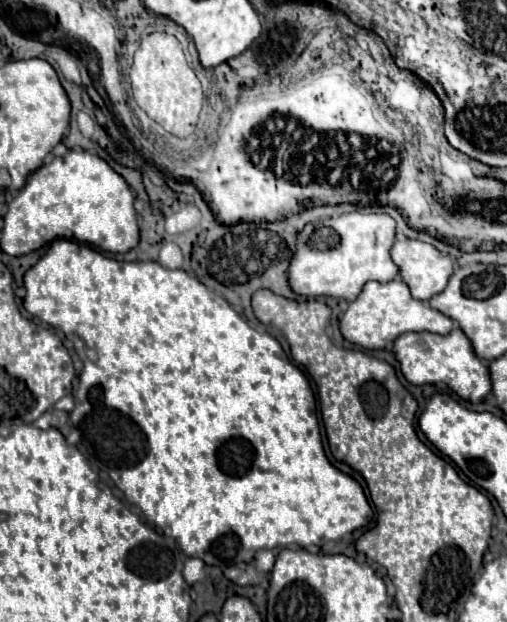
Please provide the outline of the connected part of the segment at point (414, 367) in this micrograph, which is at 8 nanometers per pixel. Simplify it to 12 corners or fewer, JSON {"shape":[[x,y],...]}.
{"shape":[[455,328],[407,332],[393,354],[411,384],[445,382],[475,404],[487,366]]}

